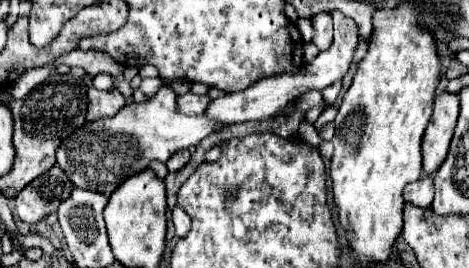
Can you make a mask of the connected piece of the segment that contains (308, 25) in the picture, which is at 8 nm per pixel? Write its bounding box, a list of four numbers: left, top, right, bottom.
[296,18,314,43]

